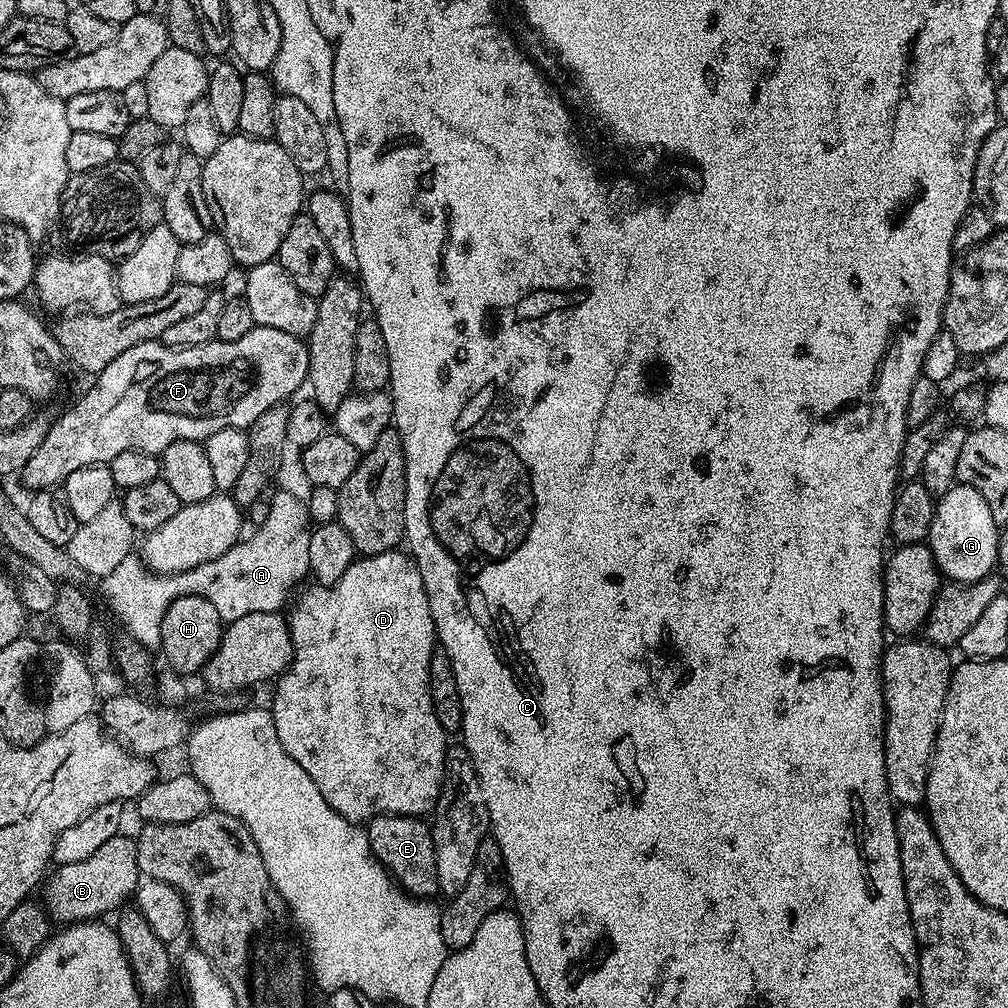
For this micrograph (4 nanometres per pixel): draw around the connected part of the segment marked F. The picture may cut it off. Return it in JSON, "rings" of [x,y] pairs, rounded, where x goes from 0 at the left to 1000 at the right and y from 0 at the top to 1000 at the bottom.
{"rings":[[[252,323],[244,331],[240,331],[240,335],[236,335],[232,339],[224,339],[223,337],[209,337],[206,341],[200,343],[188,343],[188,345],[170,345],[165,343],[159,337],[150,337],[149,339],[141,339],[137,343],[129,343],[129,347],[125,347],[125,351],[117,351],[117,355],[113,355],[113,359],[109,359],[109,363],[105,363],[105,367],[101,367],[92,377],[91,386],[76,399],[72,405],[67,405],[61,411],[60,417],[53,416],[48,422],[48,430],[42,438],[42,442],[38,442],[38,446],[34,446],[34,454],[30,454],[30,458],[26,458],[22,469],[24,480],[28,486],[39,486],[42,484],[54,484],[63,481],[63,475],[69,470],[73,470],[73,466],[81,466],[81,462],[89,462],[90,460],[106,461],[113,454],[117,454],[117,450],[121,450],[121,446],[141,446],[142,448],[154,448],[156,450],[165,446],[165,442],[169,442],[169,438],[177,438],[178,437],[196,437],[203,438],[208,431],[216,431],[216,427],[224,427],[225,425],[246,426],[252,419],[252,415],[257,415],[259,411],[264,411],[264,407],[268,407],[273,401],[281,401],[287,395],[293,394],[299,384],[303,384],[306,376],[306,343],[299,334],[292,331],[284,331],[284,327],[272,327],[271,325],[259,325]]]}

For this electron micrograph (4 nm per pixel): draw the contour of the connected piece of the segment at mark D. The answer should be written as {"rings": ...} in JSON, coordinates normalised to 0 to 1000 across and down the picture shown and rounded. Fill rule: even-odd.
{"rings":[[[390,546],[354,554],[349,557],[343,569],[335,573],[333,579],[322,581],[311,578],[310,583],[304,584],[295,593],[290,608],[285,608],[284,611],[286,624],[290,630],[290,657],[273,676],[274,688],[270,690],[270,698],[268,697],[272,724],[276,724],[276,733],[280,736],[284,748],[288,748],[288,752],[292,752],[292,756],[296,756],[296,760],[300,760],[300,764],[304,764],[304,768],[312,772],[319,792],[323,792],[323,796],[327,796],[327,800],[349,817],[360,818],[372,810],[424,811],[424,806],[426,809],[432,803],[437,782],[440,779],[440,753],[446,741],[446,730],[440,726],[438,717],[435,716],[435,709],[432,708],[427,675],[427,657],[435,639],[433,622],[427,609],[427,597],[423,581],[419,577],[417,563],[408,551],[398,548]]]}

